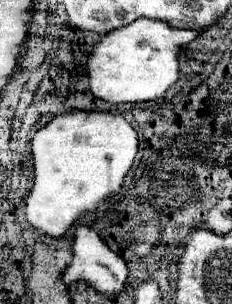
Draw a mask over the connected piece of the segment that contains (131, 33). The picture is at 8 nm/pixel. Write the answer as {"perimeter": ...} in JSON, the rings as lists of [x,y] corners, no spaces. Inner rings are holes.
{"perimeter":[[[135,19],[131,25],[123,25],[103,35],[89,59],[87,75],[91,93],[107,103],[139,103],[161,97],[179,77],[177,53],[197,37],[187,29],[173,29],[167,21]]]}

